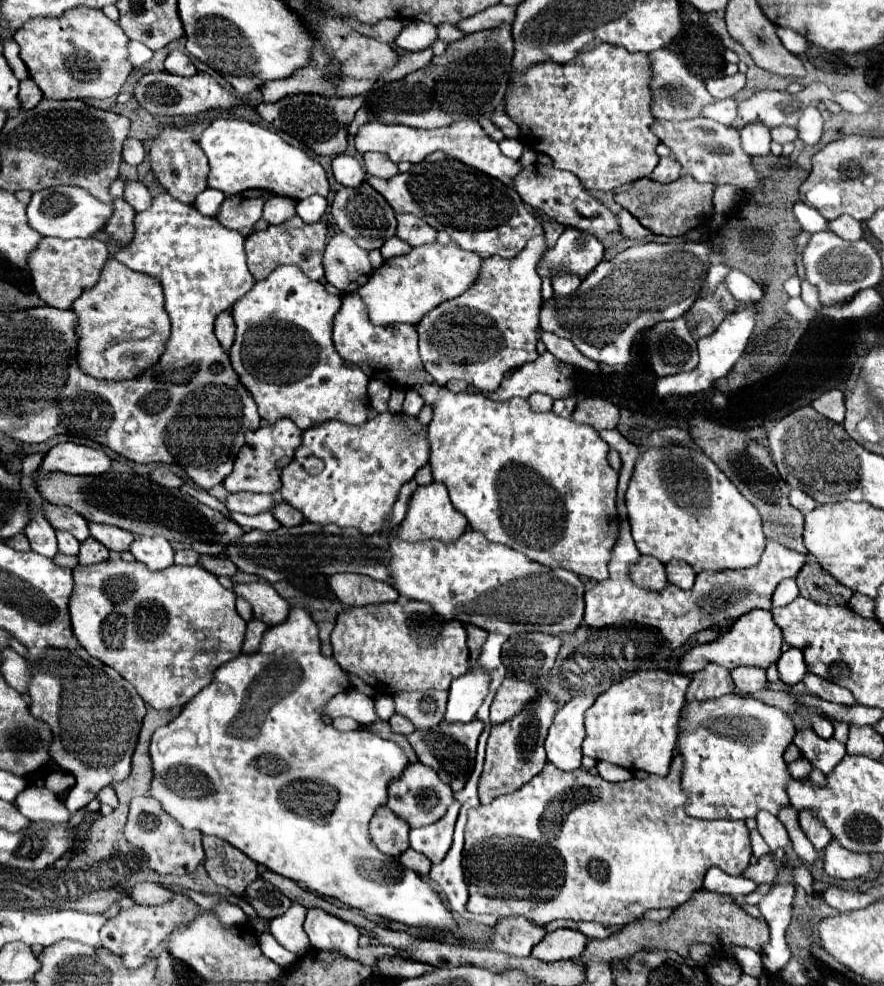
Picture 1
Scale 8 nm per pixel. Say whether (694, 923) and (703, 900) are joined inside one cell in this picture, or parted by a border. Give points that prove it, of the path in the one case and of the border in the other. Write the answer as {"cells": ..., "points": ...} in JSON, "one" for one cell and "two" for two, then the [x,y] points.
{"cells":"one","points":[[694,912]]}

